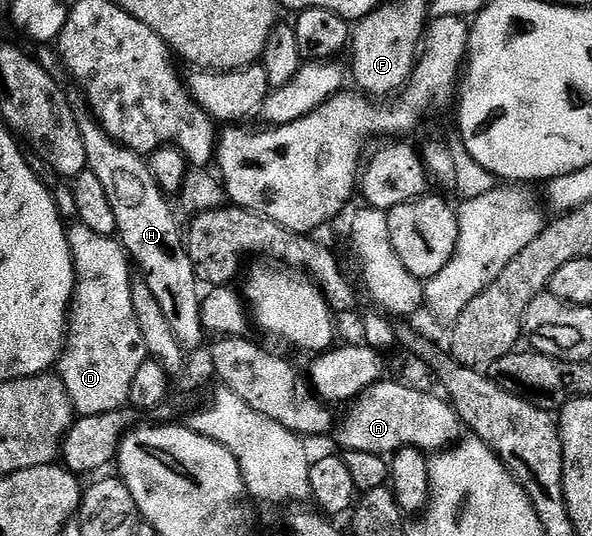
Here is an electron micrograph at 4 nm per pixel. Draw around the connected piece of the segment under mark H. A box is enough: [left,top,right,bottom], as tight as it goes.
[75,106,203,349]

